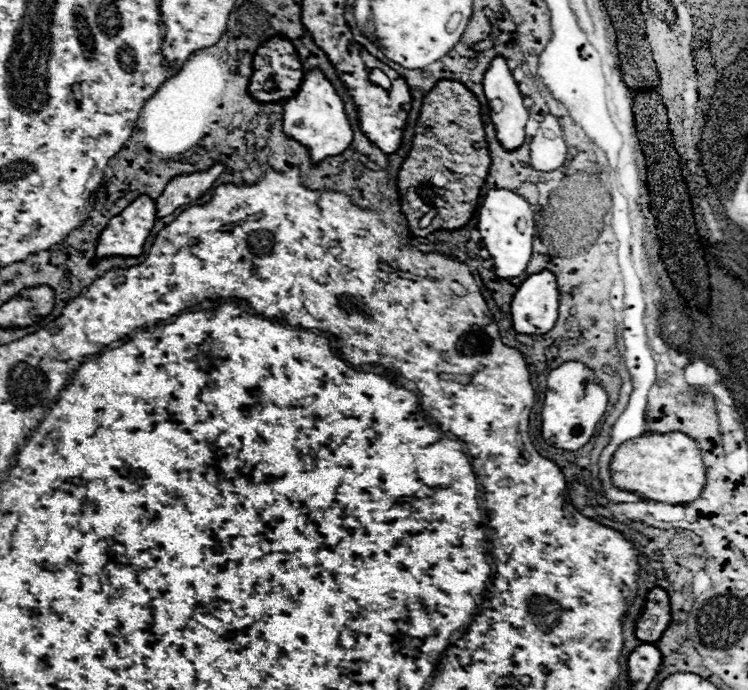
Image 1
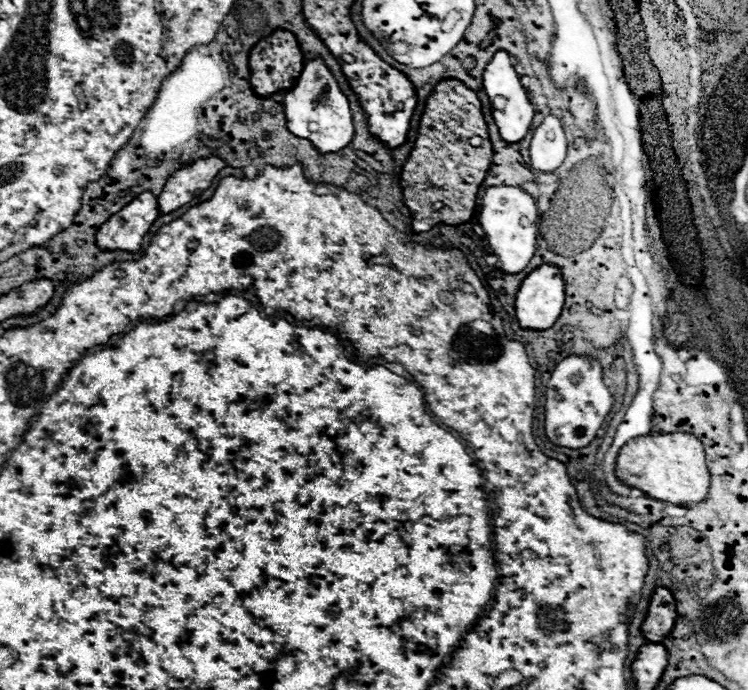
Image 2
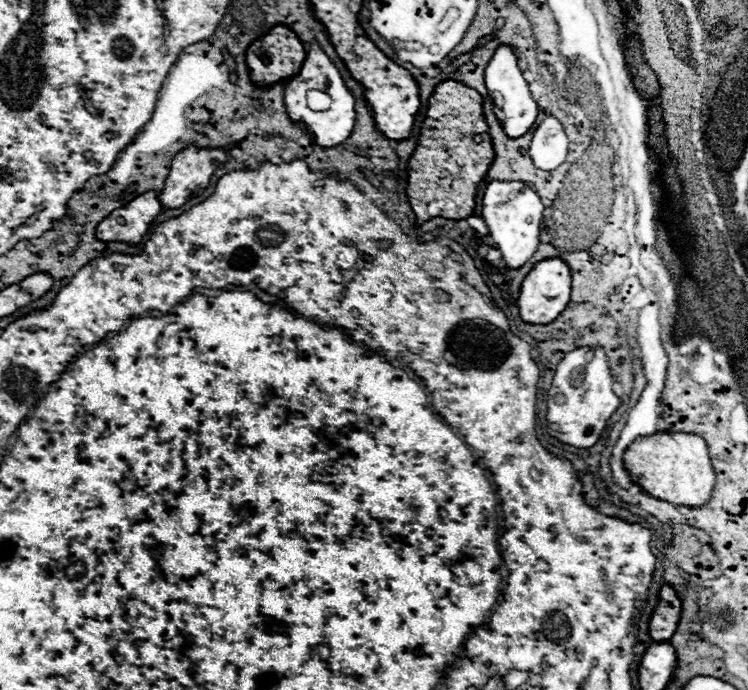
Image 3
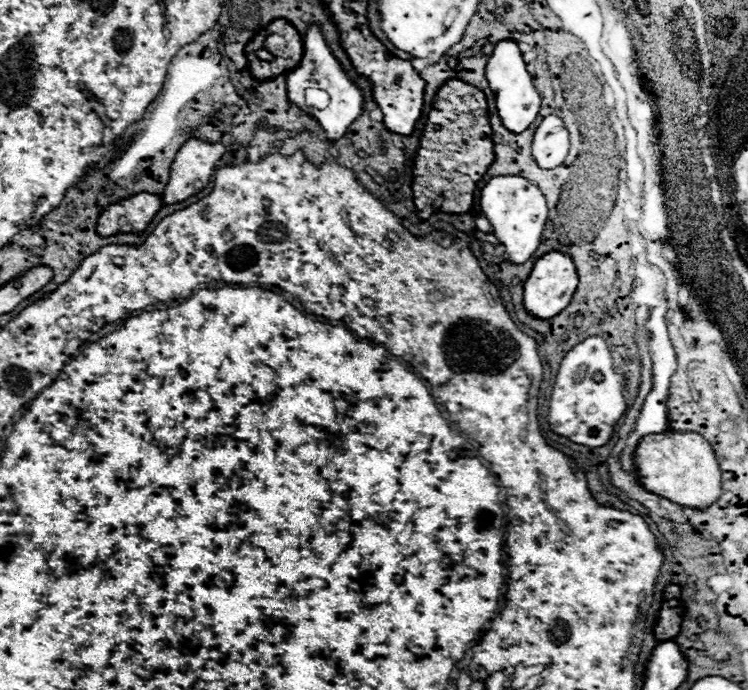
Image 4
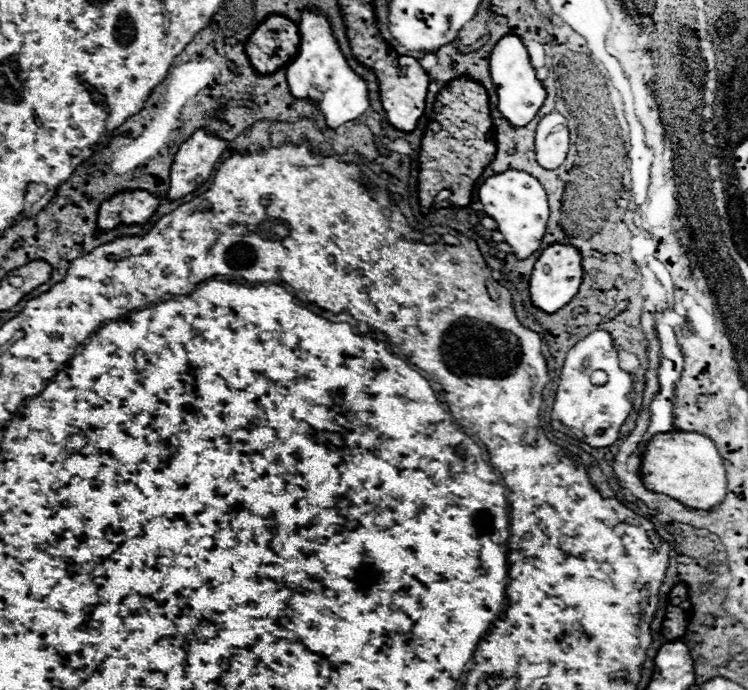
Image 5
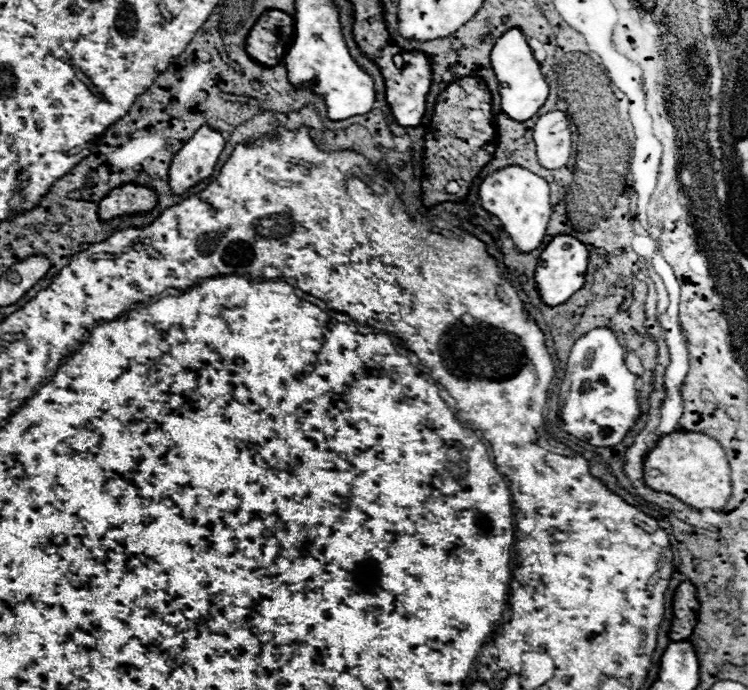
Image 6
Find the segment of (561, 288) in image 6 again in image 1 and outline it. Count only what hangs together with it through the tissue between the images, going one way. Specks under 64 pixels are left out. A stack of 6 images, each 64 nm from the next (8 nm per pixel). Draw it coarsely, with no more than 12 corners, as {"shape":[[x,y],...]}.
{"shape":[[550,270],[532,274],[512,298],[520,334],[546,334],[560,292]]}

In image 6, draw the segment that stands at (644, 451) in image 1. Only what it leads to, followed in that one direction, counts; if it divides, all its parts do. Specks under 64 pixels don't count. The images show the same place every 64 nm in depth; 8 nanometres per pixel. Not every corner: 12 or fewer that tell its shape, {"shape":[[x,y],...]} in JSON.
{"shape":[[702,432],[662,436],[644,482],[696,510],[732,496],[726,454]]}

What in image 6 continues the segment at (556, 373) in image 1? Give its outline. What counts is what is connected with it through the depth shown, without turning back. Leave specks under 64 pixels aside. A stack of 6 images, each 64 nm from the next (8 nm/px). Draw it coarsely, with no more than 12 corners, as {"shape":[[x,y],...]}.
{"shape":[[608,326],[578,338],[560,386],[564,432],[616,446],[642,410]]}

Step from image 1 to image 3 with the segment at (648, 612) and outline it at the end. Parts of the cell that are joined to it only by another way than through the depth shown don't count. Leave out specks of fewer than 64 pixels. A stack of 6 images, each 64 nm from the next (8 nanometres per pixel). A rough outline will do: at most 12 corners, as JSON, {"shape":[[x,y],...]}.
{"shape":[[662,586],[650,618],[650,636],[666,642],[676,632],[682,602],[672,586]]}

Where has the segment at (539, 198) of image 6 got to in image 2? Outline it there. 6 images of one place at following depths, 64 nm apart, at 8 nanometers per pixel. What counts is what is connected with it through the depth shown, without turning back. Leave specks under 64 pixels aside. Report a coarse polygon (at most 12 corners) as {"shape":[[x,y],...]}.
{"shape":[[490,186],[478,222],[506,274],[536,250],[538,204]]}

